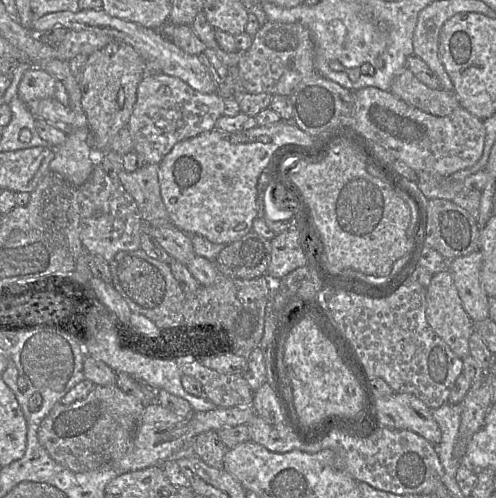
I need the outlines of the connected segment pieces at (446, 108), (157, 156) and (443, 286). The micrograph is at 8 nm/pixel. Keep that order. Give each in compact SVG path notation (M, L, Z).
M405 68L390 88L392 94L428 114L444 117L461 107L454 91L431 89Z
M163 73L146 74L138 85L136 102L127 123L133 150L140 154L146 163L159 164L177 142L214 129L223 111L224 99L216 92L209 94L198 92L180 78Z
M449 269L432 277L426 293L426 319L433 331L459 358L464 359L470 354L469 338L473 333L473 321L462 305Z

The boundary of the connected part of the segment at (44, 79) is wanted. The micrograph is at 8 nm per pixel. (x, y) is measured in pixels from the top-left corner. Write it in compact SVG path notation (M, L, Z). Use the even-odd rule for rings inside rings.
M31 67L18 85L18 97L28 105L32 101L54 97L56 79L39 67Z

